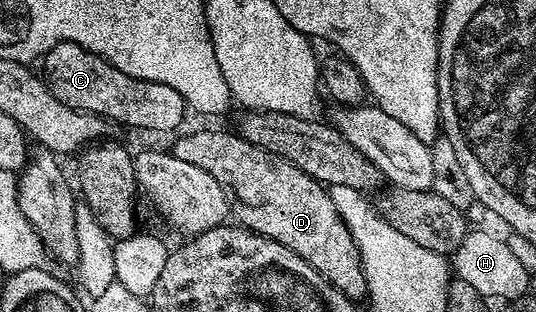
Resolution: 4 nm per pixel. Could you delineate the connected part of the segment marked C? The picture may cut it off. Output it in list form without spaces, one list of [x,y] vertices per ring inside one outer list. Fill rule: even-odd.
[[[75,42],[56,44],[56,48],[42,55],[40,65],[46,87],[52,96],[56,96],[56,100],[60,100],[60,104],[68,104],[68,108],[100,114],[107,120],[123,122],[138,130],[174,130],[188,115],[184,96],[180,96],[176,88],[128,76],[111,62],[104,61],[101,54],[93,54]]]

